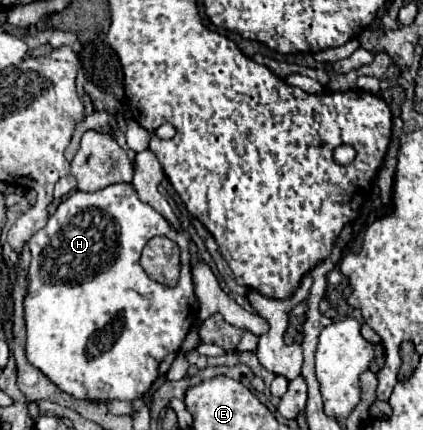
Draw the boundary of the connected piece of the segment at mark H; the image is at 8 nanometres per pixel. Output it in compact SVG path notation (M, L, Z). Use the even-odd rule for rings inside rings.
M116 183L94 193L72 193L58 205L46 227L28 241L28 247L32 253L28 293L24 297L28 363L74 399L108 403L112 399L134 401L144 397L150 385L166 375L196 321L198 303L192 287L188 237L174 231L160 213L142 203L130 183ZM156 235L164 235L180 247L182 271L174 287L154 281L140 265L142 249Z

